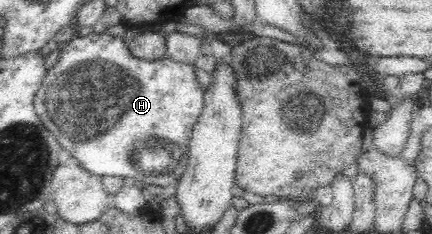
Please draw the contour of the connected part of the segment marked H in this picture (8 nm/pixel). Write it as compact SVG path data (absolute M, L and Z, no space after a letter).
M93 32L88 36L79 35L77 38L73 37L72 40L61 45L59 61L47 71L35 95L35 113L37 113L37 117L40 120L43 120L43 127L47 127L49 133L55 136L55 139L59 142L59 145L69 152L79 162L79 165L90 174L101 178L117 176L125 181L143 181L147 186L159 184L161 187L166 187L176 184L181 179L183 172L186 172L184 166L188 161L187 154L190 139L193 126L197 124L201 109L203 109L205 88L199 85L199 81L196 79L194 71L196 66L194 64L180 63L165 56L155 60L141 60L140 58L135 58L129 52L129 47L126 44L121 37L113 37L109 33Z

